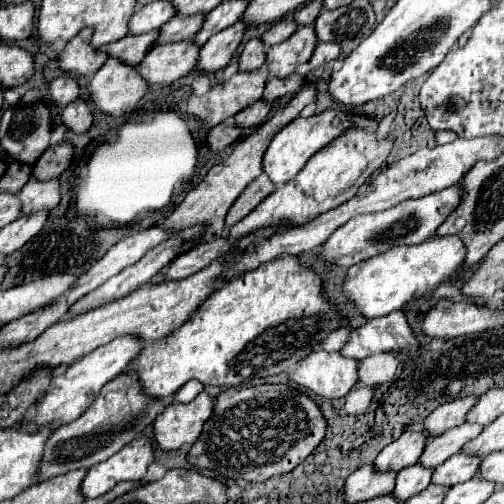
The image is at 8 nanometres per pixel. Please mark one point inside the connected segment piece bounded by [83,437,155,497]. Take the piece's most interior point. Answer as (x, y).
(130, 464)

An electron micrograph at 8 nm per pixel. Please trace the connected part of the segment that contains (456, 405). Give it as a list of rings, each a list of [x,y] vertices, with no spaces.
[[[469,397],[469,399],[455,399],[455,401],[439,405],[423,421],[423,431],[429,437],[437,437],[437,435],[465,423],[465,415],[475,405],[475,401],[477,401],[477,397]]]

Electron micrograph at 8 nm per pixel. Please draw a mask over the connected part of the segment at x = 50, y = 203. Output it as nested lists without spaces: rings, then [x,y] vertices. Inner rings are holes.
[[[29,181],[19,193],[17,199],[21,201],[21,209],[25,215],[37,213],[37,211],[51,211],[57,207],[61,195],[59,195],[59,181]]]

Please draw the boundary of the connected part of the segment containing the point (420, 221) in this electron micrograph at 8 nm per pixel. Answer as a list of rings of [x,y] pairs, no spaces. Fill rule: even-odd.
[[[449,187],[445,191],[425,195],[421,199],[407,199],[405,203],[399,203],[397,207],[385,209],[381,213],[369,213],[369,215],[357,215],[347,225],[339,227],[323,245],[321,255],[325,261],[351,267],[359,261],[365,261],[381,251],[387,251],[395,245],[415,245],[423,243],[425,239],[433,237],[439,225],[451,215],[451,211],[457,209],[457,205],[463,201],[463,187]]]

